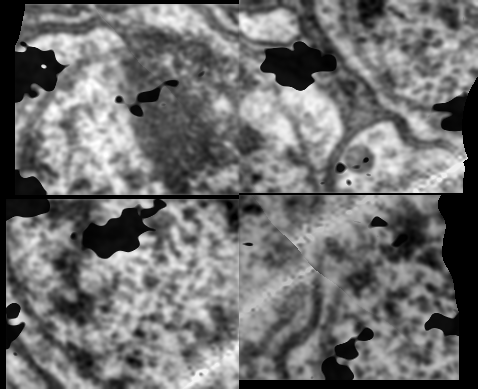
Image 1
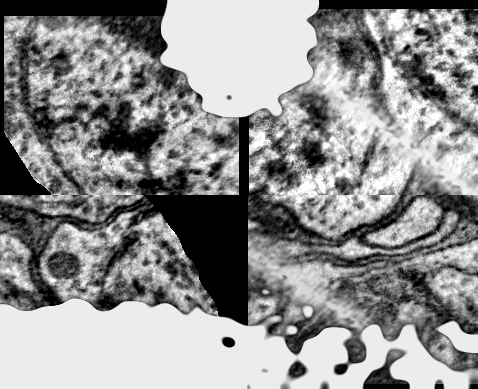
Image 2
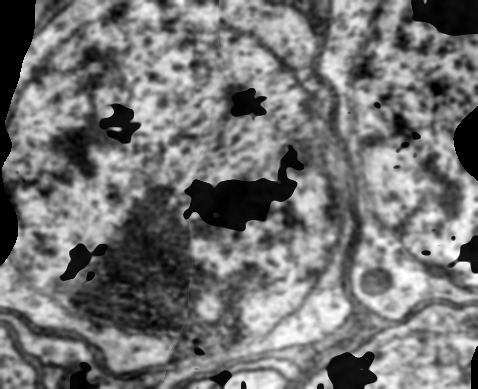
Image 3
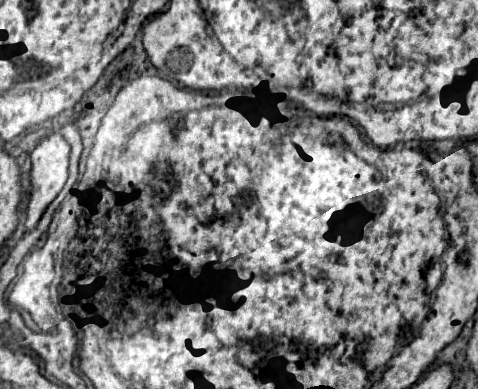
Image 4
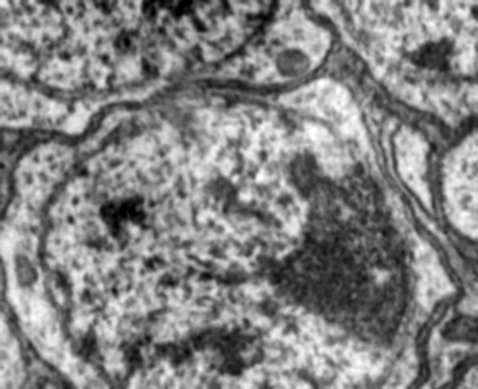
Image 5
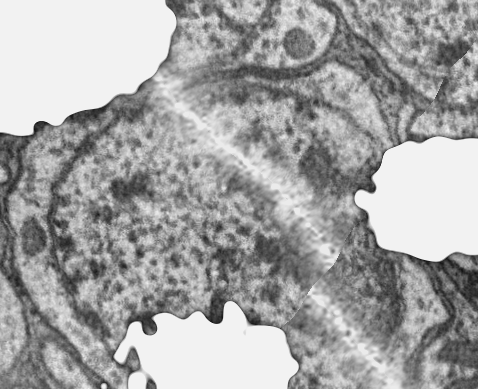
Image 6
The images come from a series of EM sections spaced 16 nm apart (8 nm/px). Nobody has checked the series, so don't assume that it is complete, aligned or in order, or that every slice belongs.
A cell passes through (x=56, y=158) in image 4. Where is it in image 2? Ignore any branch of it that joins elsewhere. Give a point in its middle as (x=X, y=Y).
(x=416, y=220)

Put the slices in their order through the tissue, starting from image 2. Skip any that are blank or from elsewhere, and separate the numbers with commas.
2, 3, 6, 1, 5, 4

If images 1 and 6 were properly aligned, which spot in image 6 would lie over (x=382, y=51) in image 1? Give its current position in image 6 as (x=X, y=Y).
(x=404, y=39)

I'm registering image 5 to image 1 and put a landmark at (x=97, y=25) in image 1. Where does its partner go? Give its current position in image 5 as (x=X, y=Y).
(x=419, y=376)

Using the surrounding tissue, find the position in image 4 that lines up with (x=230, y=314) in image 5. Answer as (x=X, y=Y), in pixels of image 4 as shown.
(x=265, y=315)

